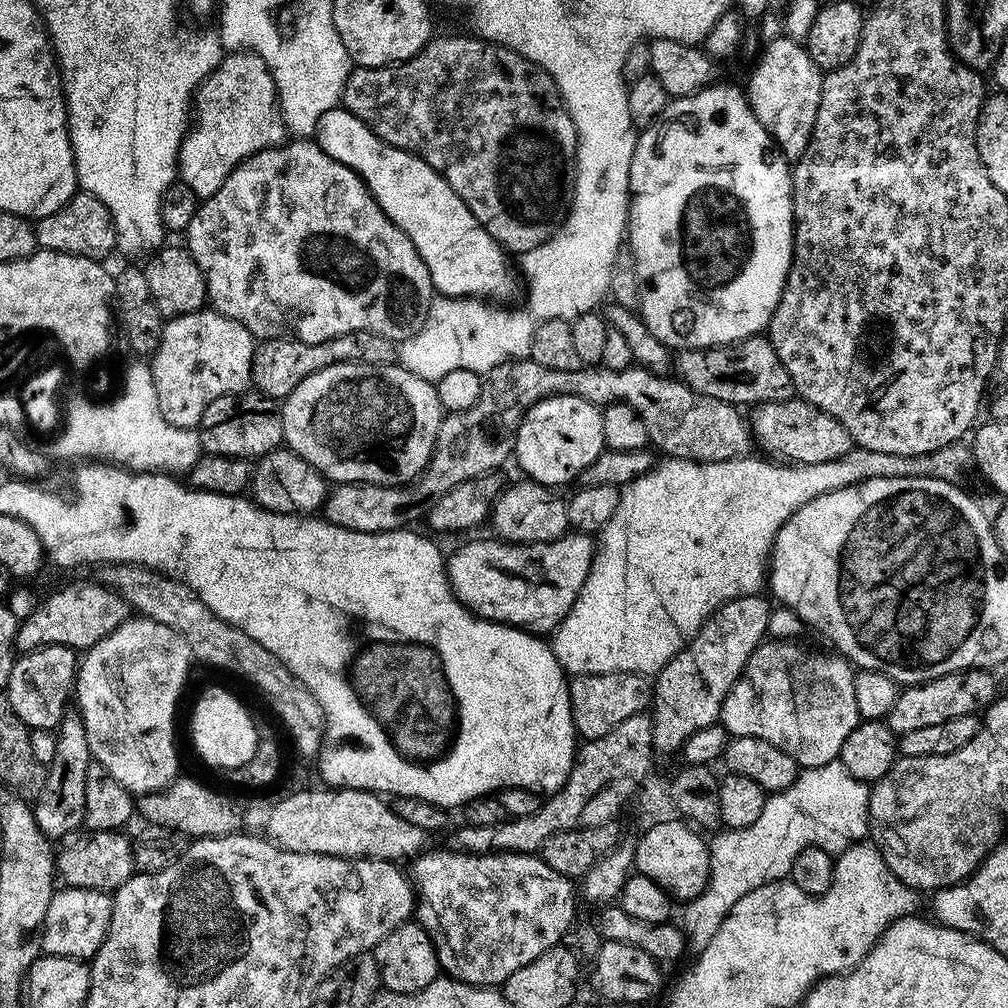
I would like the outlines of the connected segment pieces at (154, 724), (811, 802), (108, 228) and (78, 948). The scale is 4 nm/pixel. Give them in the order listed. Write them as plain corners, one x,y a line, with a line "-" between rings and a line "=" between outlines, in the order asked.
147,618
122,622
122,626
102,638
102,642
87,649
79,661
74,704
86,726
86,742
90,742
92,759
106,766
121,786
133,794
156,792
177,779
176,736
172,733
172,723
176,720
176,699
184,688
191,664
194,657
190,646
186,646
186,638
170,630
170,626
=
838,762
805,768
795,782
781,792
771,793
762,806
762,814
751,826
729,828
715,833
708,845
710,874
708,885
698,898
687,901
684,908
682,931
687,943
699,950
718,934
718,926
734,910
734,902
746,898
750,890
773,884
791,873
794,858
810,846
839,854
851,844
863,841
869,835
869,785
855,780
=
83,190
73,191
72,196
65,204
58,206
54,214
39,217
34,224
37,245
45,252
61,252
85,256
91,260
103,261
104,256
117,251
116,227
112,221
110,210
94,198
94,194
=
61,887
53,891
50,906
46,909
44,926
39,931
40,947
50,956
91,961
110,930
111,917
112,896
108,892
99,892
93,888

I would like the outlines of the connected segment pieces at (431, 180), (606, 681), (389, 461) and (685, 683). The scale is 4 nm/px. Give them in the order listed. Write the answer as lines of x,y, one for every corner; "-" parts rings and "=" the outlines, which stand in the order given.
342,106
326,110
326,114
318,118
314,139
318,147
330,154
330,158
350,166
350,170
354,170
363,178
365,186
378,202
378,206
382,206
390,222
394,222
394,226
402,229
410,238
410,242
414,242
422,262
426,262
426,270
430,270
432,287
439,295
453,298
491,298
496,302
504,302
500,300
508,300
515,294
516,280
508,269
509,257
505,249
484,229
478,218
470,214
466,202
462,202
462,198
454,194
449,184
425,160
419,160
412,152
382,142
366,125
358,122
354,114
350,114
=
594,672
577,676
569,683
572,699
572,717
576,731
585,741
596,740
602,734
612,732
618,722
641,715
650,704
650,680
638,672
=
325,364
301,375
280,404
282,440
332,484
407,484
428,467
444,417
435,385
399,364
=
757,594
727,600
708,617
696,637
660,669
650,704
652,746
657,753
679,753
690,734
719,721
726,694
742,674
750,654
766,639
769,601
762,597

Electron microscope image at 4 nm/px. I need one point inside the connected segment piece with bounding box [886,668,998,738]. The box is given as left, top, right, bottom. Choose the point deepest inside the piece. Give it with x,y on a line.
969,691

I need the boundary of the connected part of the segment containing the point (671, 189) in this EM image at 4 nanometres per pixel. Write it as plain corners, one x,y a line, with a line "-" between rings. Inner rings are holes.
713,83
693,96
681,96
673,99
664,107
662,114
653,124
648,125
637,135
636,149
630,162
628,190
628,227
626,244
630,249
640,287
639,315
644,325
662,343
673,350
685,348
717,348
719,344
733,344
736,340
745,340
748,336
763,333
780,301
788,271
792,265
792,173
789,161
785,160
776,147
762,122
752,113
745,93
732,84

